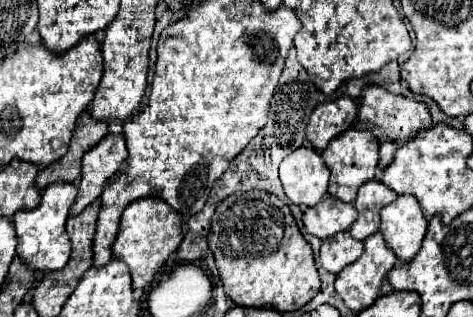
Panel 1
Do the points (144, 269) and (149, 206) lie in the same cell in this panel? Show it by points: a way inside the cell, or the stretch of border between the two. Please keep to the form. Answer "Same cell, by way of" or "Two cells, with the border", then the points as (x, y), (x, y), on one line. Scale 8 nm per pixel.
Same cell, by way of (139, 249), (142, 235)

